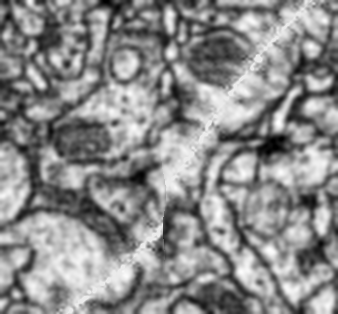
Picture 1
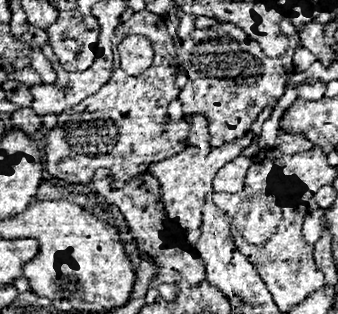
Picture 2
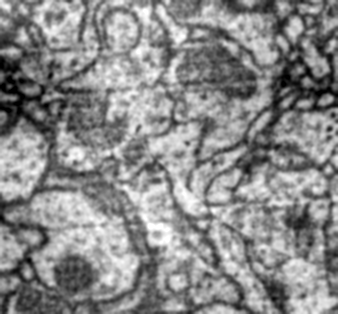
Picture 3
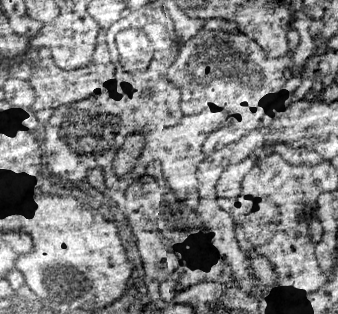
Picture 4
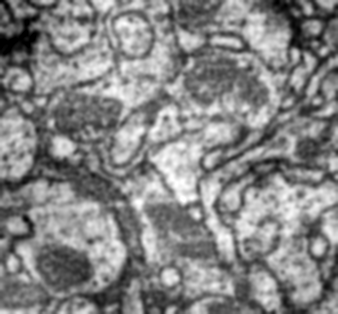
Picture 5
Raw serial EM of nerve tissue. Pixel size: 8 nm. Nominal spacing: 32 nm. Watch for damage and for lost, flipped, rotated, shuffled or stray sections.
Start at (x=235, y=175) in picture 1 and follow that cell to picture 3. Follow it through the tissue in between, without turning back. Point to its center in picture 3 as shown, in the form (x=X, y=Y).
(x=221, y=192)

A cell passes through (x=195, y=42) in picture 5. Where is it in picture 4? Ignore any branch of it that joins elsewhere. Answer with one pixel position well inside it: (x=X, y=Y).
(x=185, y=28)

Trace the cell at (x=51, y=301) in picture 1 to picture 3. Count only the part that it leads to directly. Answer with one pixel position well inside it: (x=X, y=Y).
(x=88, y=255)

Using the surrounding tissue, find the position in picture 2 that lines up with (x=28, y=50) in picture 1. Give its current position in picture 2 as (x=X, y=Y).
(x=37, y=42)

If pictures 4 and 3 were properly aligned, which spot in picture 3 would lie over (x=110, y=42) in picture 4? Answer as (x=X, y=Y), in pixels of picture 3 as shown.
(x=97, y=22)

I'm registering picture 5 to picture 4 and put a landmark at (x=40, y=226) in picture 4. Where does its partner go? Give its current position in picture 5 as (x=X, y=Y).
(x=38, y=212)

